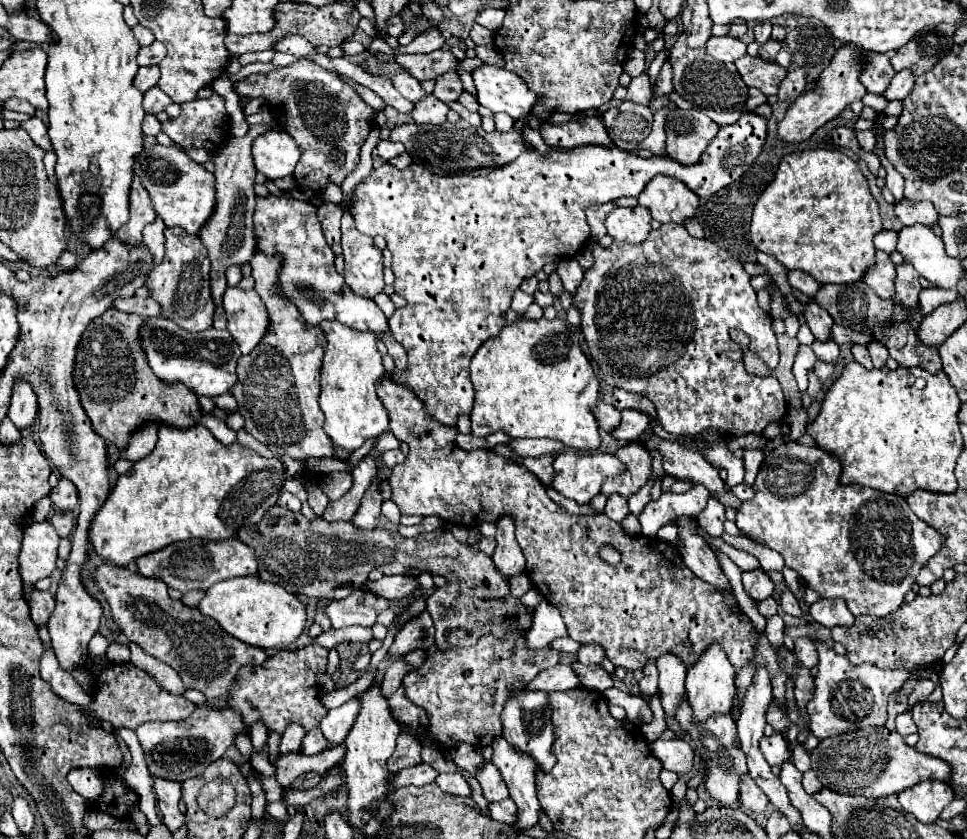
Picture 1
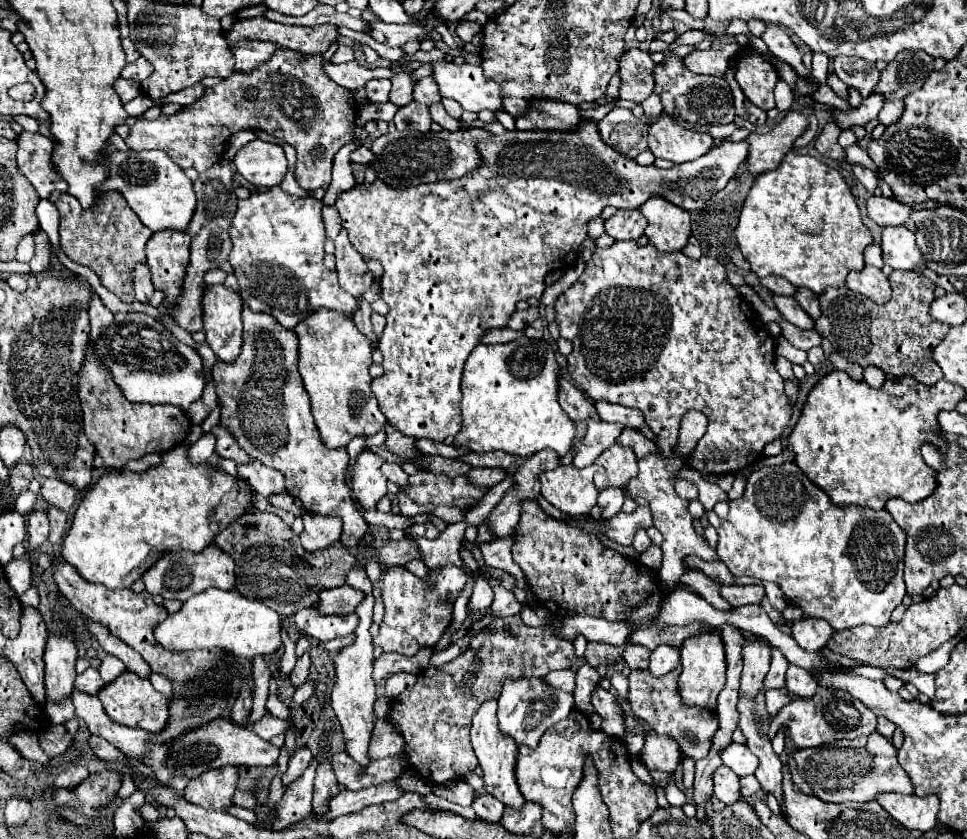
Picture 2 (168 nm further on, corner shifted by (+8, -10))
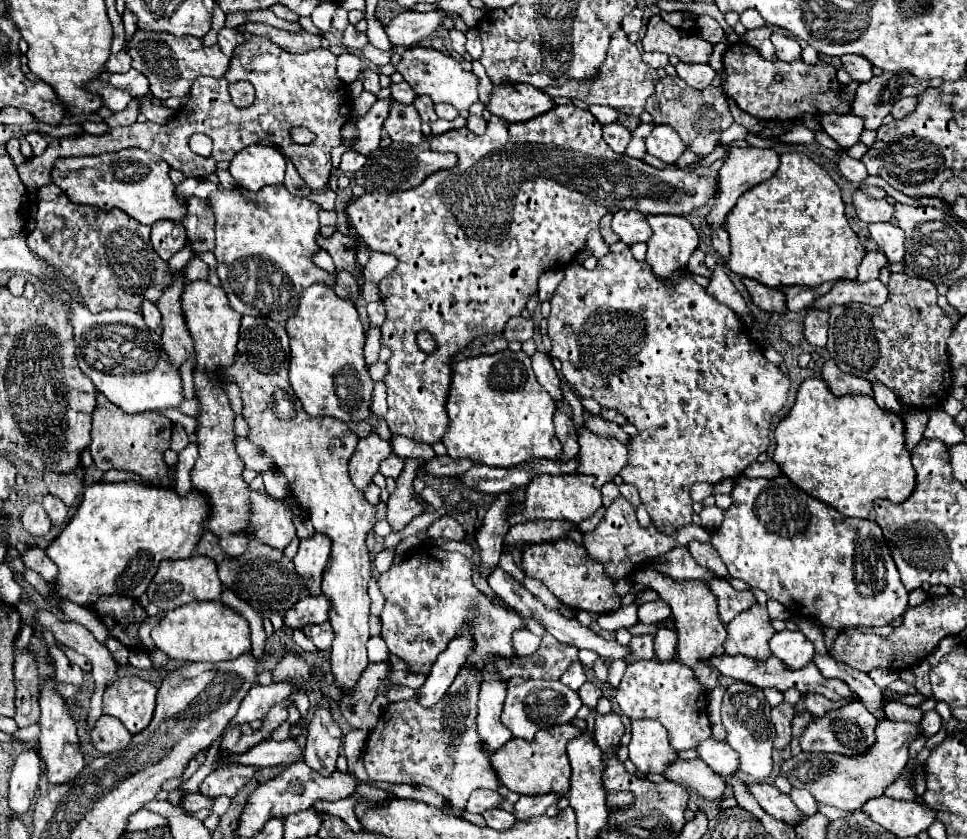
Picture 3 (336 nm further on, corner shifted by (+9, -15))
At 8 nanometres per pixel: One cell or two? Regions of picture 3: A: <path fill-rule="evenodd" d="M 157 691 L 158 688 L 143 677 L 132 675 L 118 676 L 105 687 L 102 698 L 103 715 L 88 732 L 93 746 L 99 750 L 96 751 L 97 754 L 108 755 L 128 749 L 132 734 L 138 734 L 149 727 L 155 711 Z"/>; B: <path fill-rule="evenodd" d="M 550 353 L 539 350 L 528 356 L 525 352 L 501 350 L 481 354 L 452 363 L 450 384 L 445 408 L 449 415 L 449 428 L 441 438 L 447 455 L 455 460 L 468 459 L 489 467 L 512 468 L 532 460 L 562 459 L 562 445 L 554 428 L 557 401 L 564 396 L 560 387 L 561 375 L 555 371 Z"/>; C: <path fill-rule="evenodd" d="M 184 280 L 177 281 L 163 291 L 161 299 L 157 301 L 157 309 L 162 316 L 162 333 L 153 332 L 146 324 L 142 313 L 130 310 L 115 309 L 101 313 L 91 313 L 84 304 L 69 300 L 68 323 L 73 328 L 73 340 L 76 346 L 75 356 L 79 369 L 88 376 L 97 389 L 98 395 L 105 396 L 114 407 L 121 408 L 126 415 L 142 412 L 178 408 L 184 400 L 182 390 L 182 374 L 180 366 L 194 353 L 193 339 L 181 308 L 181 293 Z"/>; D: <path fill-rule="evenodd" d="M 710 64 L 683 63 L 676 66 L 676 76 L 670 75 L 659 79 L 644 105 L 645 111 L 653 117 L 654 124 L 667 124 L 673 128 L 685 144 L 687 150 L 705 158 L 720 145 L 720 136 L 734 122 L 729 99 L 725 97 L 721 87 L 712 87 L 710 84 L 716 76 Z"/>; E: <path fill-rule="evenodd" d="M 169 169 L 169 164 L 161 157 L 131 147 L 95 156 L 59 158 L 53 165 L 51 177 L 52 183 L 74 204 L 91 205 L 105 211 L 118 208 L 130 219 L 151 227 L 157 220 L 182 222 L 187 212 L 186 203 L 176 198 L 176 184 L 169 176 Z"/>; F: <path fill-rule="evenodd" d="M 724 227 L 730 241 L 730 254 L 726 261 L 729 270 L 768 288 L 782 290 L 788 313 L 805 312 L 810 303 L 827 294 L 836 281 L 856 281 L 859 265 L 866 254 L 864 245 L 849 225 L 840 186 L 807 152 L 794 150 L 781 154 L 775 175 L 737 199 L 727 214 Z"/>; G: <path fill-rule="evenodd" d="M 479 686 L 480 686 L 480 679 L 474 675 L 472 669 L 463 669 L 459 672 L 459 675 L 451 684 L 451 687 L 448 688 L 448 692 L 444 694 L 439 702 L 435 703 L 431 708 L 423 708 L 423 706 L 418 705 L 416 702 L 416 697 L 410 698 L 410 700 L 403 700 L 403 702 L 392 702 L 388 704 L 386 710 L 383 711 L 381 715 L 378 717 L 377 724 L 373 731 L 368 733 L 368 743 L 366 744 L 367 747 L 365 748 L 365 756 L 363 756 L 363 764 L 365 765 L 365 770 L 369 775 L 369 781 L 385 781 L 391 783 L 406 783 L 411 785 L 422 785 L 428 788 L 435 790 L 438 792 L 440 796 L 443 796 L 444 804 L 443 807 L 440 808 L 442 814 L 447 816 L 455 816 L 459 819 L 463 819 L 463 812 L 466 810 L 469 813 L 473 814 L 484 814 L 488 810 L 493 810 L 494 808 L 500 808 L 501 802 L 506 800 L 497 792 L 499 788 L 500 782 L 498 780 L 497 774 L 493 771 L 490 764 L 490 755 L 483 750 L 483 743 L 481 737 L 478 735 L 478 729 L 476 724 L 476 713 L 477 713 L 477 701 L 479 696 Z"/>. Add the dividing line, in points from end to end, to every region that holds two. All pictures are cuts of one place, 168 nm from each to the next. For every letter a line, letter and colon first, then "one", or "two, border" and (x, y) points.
A: two, border (103, 715), (116, 717), (131, 735)
B: two, border (530, 357), (534, 378), (556, 402)
C: two, border (159, 334), (160, 346), (164, 354), (170, 362), (179, 368)
D: two, border (676, 76), (678, 75), (693, 88), (702, 89), (710, 86)
E: one
F: two, border (834, 282), (827, 280), (819, 285), (787, 285), (781, 289)
G: two, border (496, 791), (487, 788), (476, 789), (468, 797), (465, 805), (466, 809)

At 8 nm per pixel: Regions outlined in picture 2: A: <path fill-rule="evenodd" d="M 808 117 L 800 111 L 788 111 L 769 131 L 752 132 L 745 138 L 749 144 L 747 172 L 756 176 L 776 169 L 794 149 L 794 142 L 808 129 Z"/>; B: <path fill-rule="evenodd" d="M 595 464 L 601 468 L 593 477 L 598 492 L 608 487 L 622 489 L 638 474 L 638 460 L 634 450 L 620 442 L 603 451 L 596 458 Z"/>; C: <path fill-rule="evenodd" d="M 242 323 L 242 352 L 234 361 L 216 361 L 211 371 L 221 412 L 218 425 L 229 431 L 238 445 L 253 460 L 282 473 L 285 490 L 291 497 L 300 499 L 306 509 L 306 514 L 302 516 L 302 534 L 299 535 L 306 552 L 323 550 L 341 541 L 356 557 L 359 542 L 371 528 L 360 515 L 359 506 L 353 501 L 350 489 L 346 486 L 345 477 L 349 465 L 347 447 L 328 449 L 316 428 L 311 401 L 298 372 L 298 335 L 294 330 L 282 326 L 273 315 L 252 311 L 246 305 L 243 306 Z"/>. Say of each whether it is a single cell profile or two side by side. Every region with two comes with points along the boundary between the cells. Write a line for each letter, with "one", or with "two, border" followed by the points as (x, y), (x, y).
A: one
B: one
C: two, border (306, 512), (338, 517), (342, 522), (340, 540)

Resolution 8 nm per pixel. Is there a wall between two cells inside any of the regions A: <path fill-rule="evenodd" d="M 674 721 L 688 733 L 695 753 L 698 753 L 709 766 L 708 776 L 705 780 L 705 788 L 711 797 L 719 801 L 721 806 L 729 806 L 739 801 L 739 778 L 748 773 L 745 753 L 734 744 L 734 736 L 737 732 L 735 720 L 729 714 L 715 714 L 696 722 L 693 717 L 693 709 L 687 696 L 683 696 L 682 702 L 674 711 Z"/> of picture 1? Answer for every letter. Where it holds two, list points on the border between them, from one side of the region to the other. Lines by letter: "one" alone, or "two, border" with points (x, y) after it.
A: one

